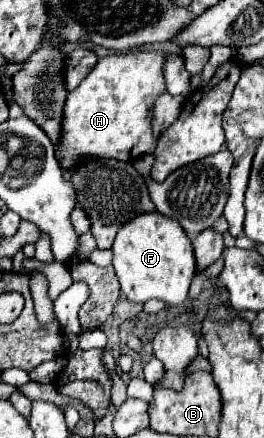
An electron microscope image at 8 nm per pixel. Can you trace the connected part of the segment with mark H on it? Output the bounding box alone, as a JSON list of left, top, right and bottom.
[55,51,165,171]

